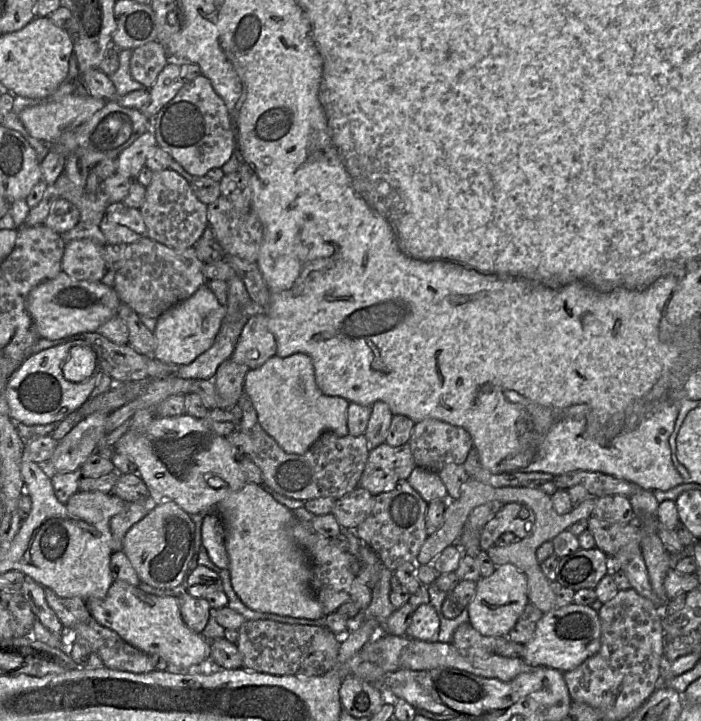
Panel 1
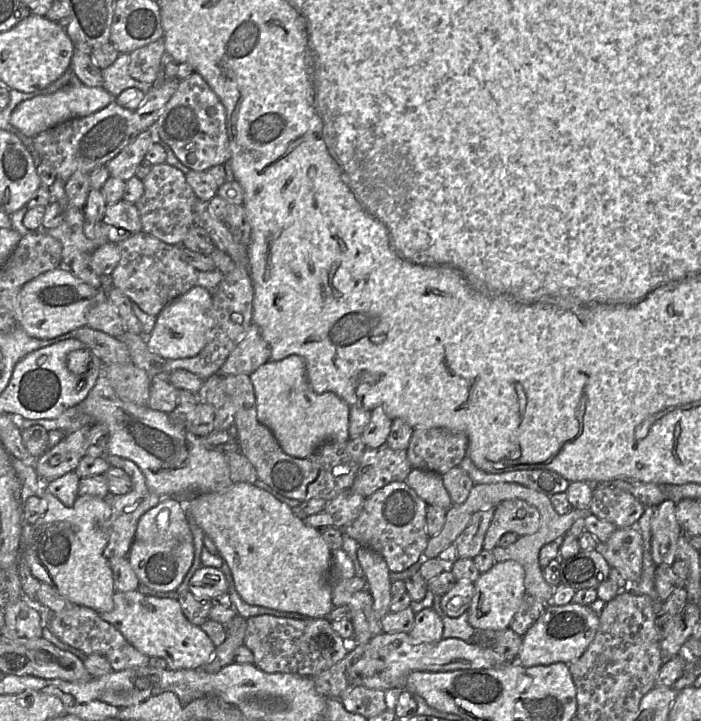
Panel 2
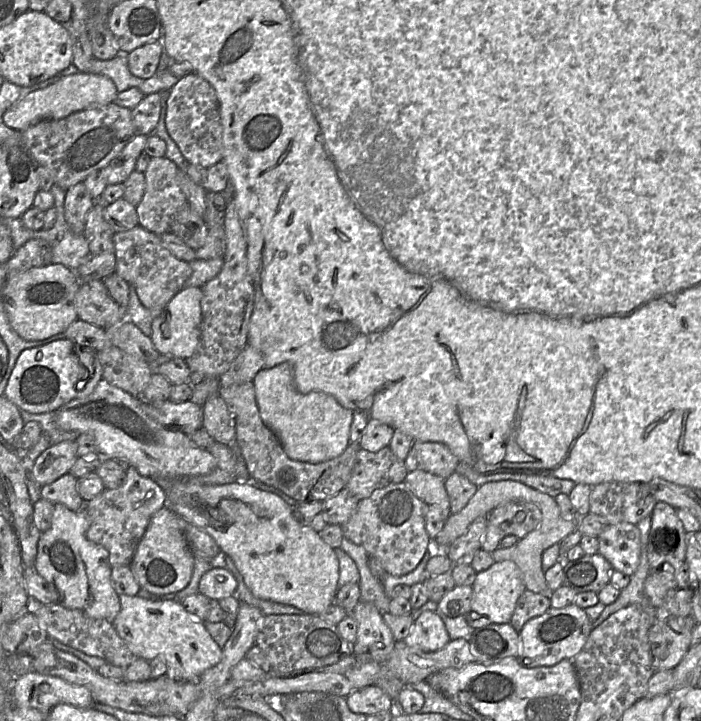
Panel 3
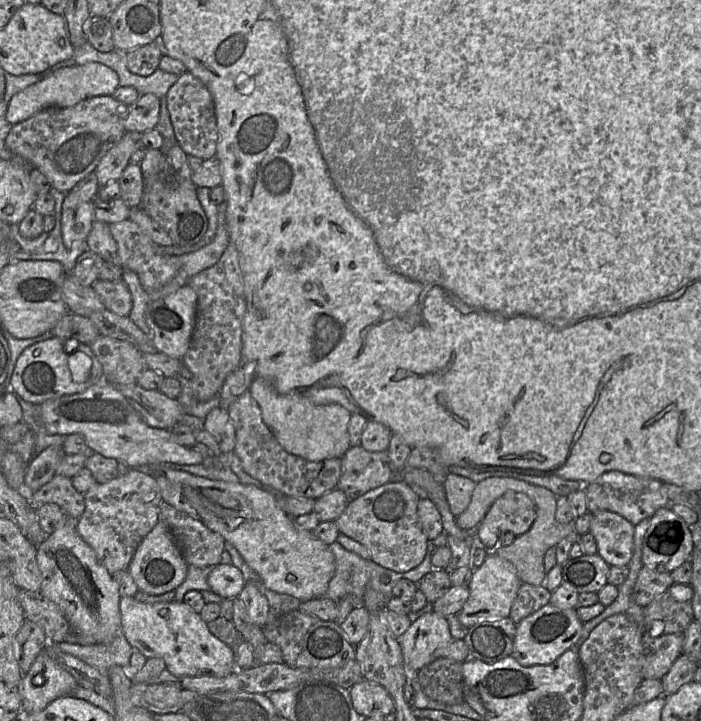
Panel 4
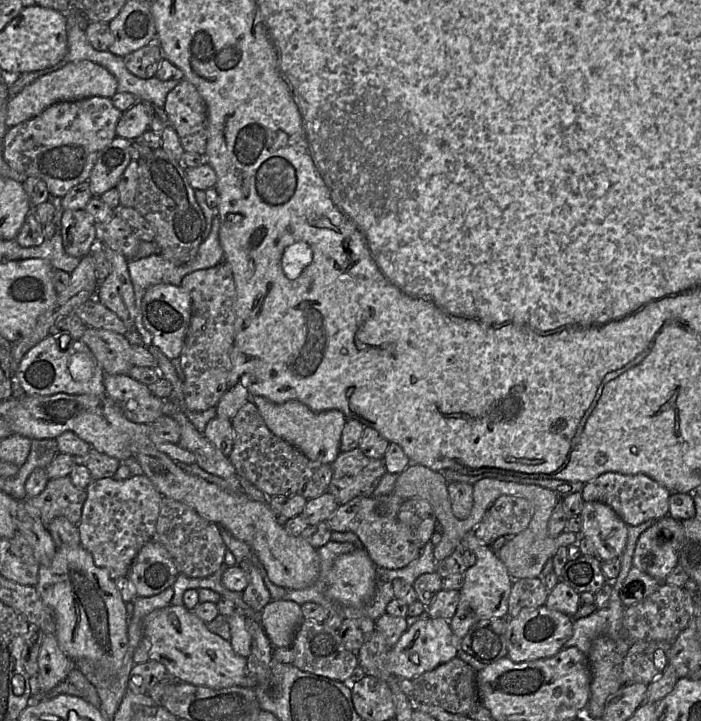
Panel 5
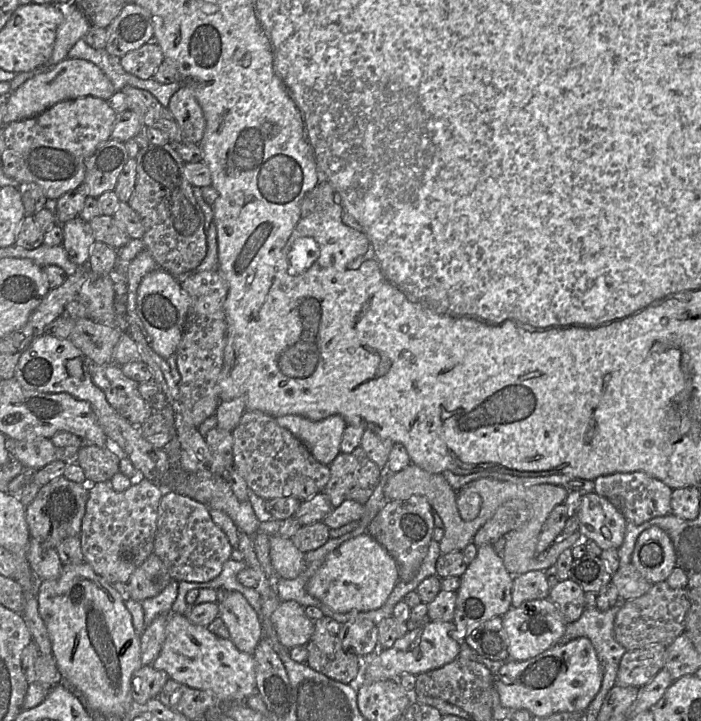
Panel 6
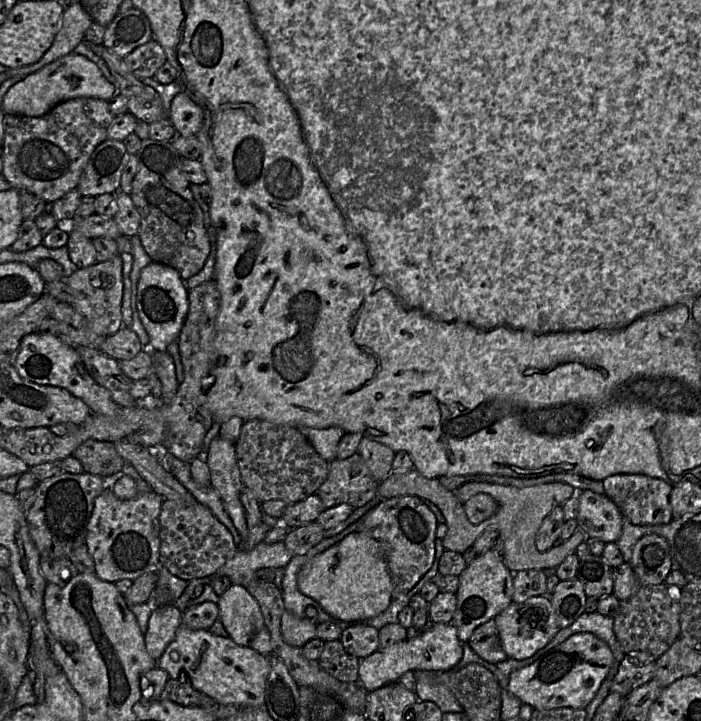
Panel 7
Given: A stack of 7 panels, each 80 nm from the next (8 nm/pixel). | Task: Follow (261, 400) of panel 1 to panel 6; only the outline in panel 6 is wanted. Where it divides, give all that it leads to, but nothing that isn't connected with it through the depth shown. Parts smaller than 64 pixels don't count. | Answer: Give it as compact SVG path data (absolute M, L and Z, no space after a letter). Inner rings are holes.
M282 415L275 420L299 439L321 464L330 465L341 452L340 443L347 422L339 415L319 421L299 415Z

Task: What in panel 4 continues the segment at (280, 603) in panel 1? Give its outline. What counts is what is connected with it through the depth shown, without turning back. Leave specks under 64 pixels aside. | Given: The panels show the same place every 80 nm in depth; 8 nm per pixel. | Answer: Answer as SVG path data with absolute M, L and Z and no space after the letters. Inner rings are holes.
M174 463L146 465L151 466L163 501L199 520L211 531L221 534L225 541L239 551L247 565L261 577L266 588L291 595L301 602L325 596L336 571L334 554L329 545L317 538L312 531L298 529L293 523L293 518L278 505L276 496L254 485L215 481L175 470Z

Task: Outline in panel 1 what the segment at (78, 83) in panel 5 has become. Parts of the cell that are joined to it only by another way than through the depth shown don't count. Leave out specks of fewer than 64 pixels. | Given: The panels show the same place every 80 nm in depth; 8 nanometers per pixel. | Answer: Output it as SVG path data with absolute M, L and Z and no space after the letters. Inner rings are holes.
M87 92L74 93L56 102L26 107L19 119L31 136L51 144L65 131L87 122L106 103Z

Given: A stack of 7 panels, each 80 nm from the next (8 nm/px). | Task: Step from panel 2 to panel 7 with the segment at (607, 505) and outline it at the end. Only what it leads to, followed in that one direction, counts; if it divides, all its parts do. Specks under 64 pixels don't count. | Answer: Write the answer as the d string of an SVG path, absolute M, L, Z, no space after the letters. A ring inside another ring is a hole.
M615 474L606 477L602 482L605 495L616 504L623 517L634 525L668 524L673 519L669 498L674 485L645 474Z

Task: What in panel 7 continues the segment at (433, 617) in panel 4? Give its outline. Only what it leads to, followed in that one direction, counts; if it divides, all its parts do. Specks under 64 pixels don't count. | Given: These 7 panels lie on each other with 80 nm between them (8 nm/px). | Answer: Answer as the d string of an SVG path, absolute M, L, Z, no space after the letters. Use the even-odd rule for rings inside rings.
M452 622L434 623L429 630L420 635L408 637L387 649L377 650L360 659L358 675L364 688L371 692L387 684L398 682L398 679L409 670L448 671L462 659L462 645L463 642L457 635L457 628Z

